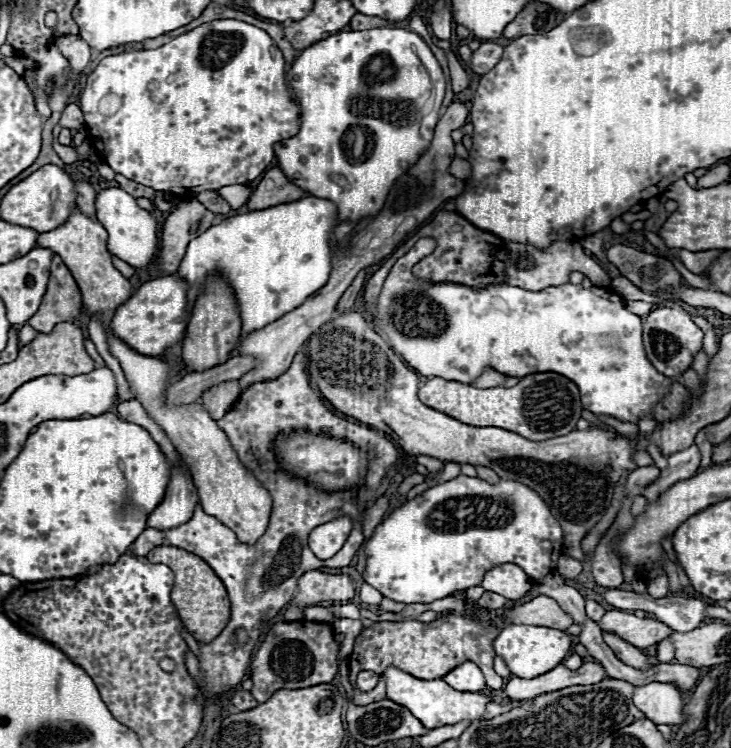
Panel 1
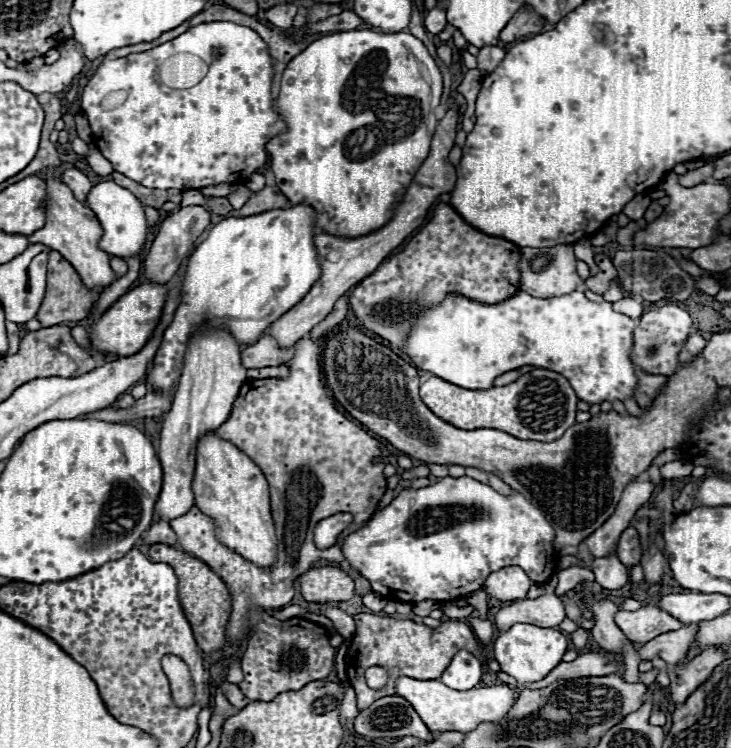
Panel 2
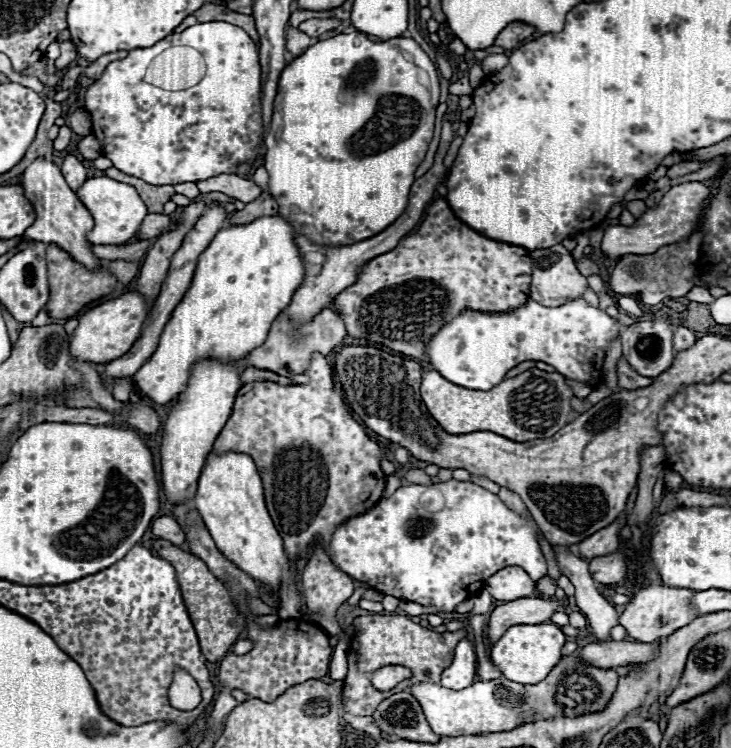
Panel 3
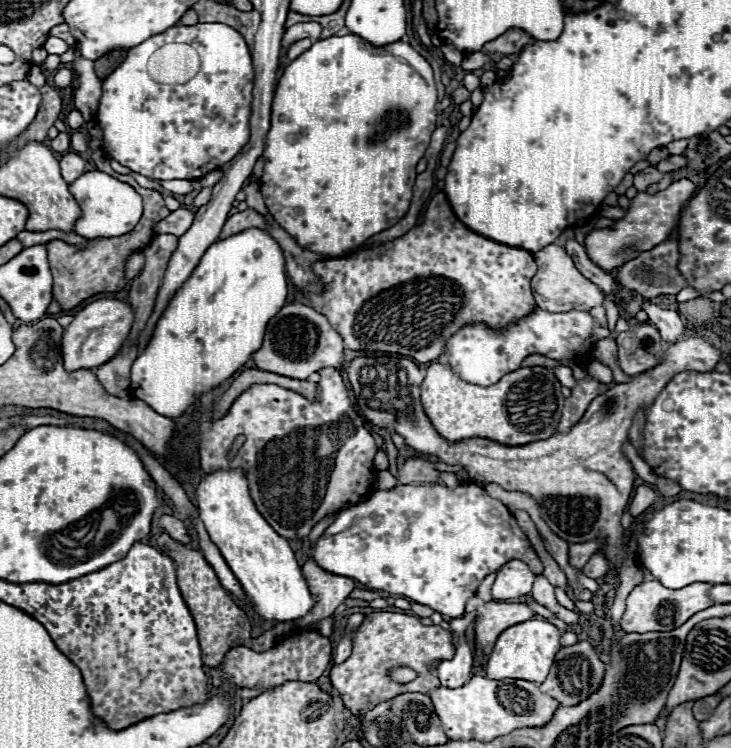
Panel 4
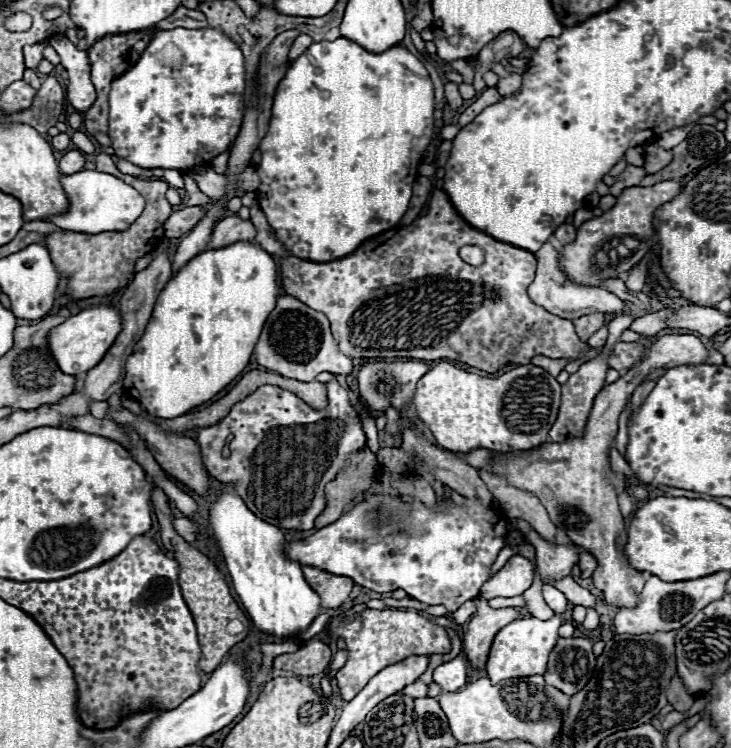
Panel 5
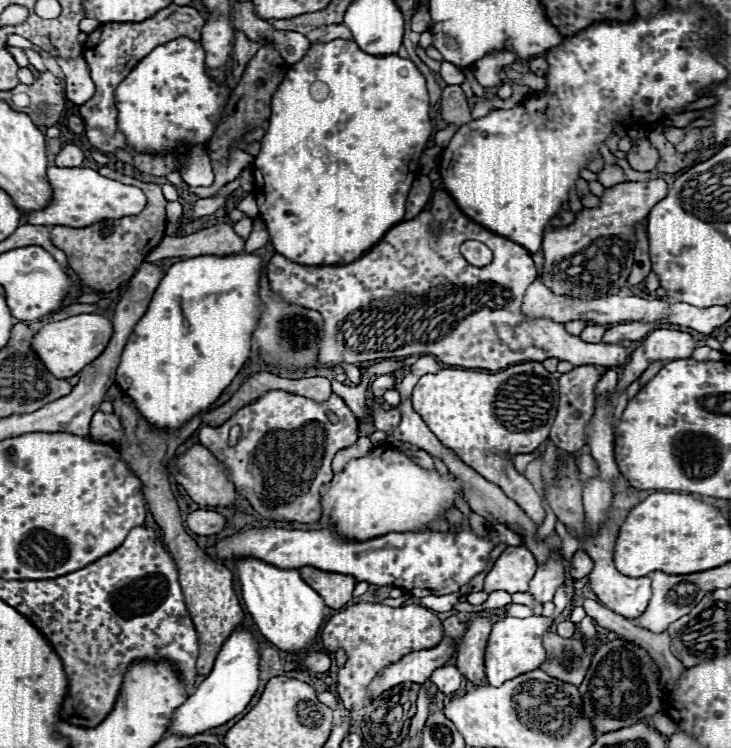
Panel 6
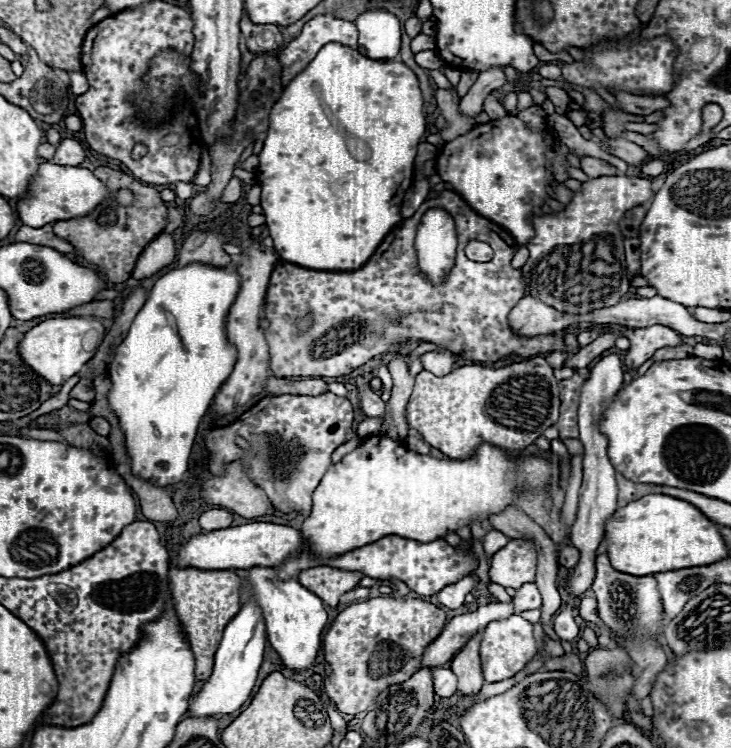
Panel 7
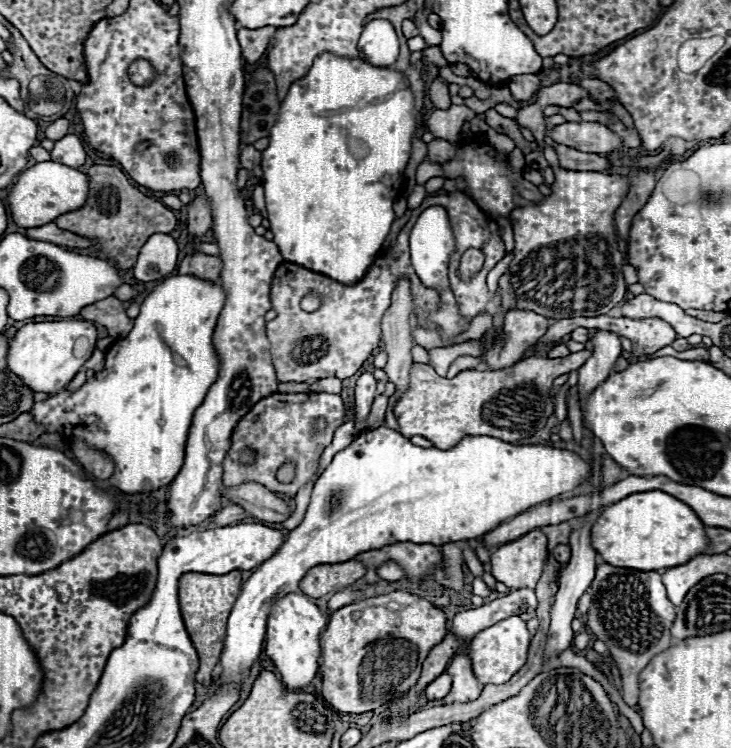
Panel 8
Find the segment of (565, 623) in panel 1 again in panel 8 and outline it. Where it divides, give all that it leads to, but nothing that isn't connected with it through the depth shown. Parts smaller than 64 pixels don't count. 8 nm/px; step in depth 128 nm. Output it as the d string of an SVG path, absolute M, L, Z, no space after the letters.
M458 654L452 658L450 666L446 668L446 672L452 676L452 688L450 692L444 696L444 704L454 704L454 702L472 702L480 696L482 686L478 684L472 666L470 666L470 658L468 654Z

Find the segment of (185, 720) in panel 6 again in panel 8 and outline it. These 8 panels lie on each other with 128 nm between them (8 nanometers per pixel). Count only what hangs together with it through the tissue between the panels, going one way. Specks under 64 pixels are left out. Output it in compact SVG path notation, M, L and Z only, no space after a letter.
M384 426L358 434L348 448L334 456L330 466L316 480L302 524L294 528L274 556L262 562L244 582L228 618L226 642L220 656L220 682L244 682L250 666L262 650L266 620L274 598L296 592L308 568L316 564L338 564L340 560L352 560L356 552L364 552L364 548L384 548L384 544L394 544L396 540L416 540L416 544L442 546L456 540L480 538L484 532L496 528L496 524L516 516L516 512L524 512L524 508L570 492L584 484L590 476L592 462L582 460L576 452L552 446L516 446L492 436L464 436L450 450L440 450L414 446L400 432Z

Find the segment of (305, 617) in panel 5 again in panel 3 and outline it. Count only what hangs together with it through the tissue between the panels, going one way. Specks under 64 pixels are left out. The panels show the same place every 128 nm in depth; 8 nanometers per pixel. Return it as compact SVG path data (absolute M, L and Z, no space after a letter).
M210 452L198 480L194 506L200 512L218 550L232 564L236 564L236 568L240 568L254 582L258 582L258 586L272 588L272 596L278 602L276 608L280 620L298 618L302 606L302 594L294 584L294 572L286 558L282 538L274 528L274 522L266 510L262 480L258 476L252 458L236 452L224 452L224 454Z

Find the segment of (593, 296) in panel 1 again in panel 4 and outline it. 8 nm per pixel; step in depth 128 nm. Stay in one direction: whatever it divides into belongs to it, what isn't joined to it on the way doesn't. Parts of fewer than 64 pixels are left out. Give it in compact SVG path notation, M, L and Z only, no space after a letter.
M536 308L526 318L512 322L504 332L494 332L484 324L468 324L460 328L448 340L446 356L448 356L448 364L452 366L454 372L460 374L462 380L478 386L490 386L496 384L510 370L520 368L520 362L528 354L544 354L554 360L578 360L584 350L582 342L592 336L594 328L596 328L596 320L588 312L572 310L572 312L552 314L548 310Z

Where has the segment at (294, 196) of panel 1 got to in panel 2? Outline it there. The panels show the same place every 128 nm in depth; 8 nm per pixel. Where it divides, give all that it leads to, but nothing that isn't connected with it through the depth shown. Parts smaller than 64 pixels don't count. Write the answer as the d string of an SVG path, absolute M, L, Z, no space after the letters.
M266 186L250 196L250 200L240 208L240 216L252 216L276 208L284 208L288 204L288 198L278 190L278 186Z

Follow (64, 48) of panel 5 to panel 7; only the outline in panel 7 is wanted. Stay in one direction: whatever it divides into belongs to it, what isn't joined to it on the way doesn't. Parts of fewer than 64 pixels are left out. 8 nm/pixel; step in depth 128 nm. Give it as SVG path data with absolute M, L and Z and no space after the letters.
M70 72L70 80L72 80L70 88L72 88L72 92L76 96L80 96L80 94L84 94L88 90L88 80L86 80L86 76L82 72Z

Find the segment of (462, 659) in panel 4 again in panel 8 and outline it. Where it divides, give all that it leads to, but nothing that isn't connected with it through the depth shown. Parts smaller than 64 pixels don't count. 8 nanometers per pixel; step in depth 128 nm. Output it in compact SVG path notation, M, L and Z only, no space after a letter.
M444 672L434 682L428 684L428 688L424 690L424 696L426 700L440 700L450 692L450 686L452 686L452 678Z

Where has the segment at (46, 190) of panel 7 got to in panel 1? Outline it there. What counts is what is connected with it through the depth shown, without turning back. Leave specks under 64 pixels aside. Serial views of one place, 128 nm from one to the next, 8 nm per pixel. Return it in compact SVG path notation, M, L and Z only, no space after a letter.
M106 188L96 196L96 216L98 222L108 230L108 252L128 262L134 268L144 268L152 262L158 252L158 236L156 236L156 218L142 210L122 188Z

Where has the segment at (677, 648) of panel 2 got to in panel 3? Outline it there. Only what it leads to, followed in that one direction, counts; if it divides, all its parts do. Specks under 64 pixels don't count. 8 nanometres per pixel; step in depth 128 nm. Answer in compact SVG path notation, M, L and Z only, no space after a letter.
M594 642L580 650L582 660L598 666L598 668L616 668L626 666L632 662L648 662L654 658L656 644L644 644L644 642Z

